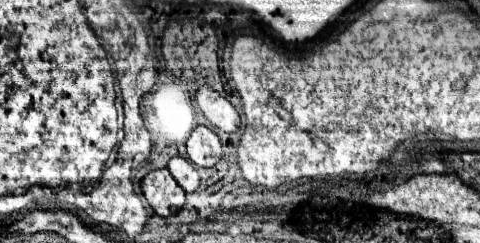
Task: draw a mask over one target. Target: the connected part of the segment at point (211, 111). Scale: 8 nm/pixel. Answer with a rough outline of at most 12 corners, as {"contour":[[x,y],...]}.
{"contour":[[202,86],[196,102],[214,128],[238,132],[240,114],[222,94]]}

